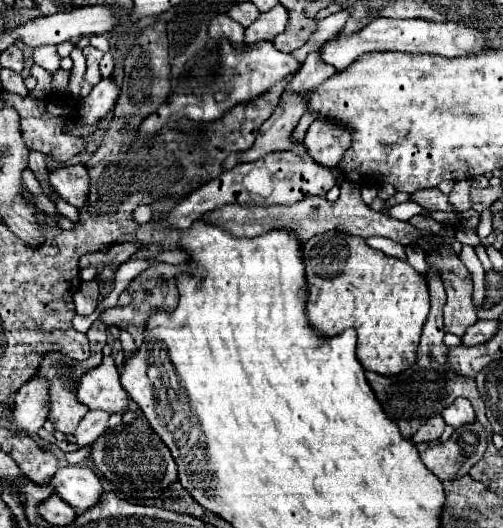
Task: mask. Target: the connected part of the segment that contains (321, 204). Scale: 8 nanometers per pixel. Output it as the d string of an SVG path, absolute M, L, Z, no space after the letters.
M345 180L341 184L341 196L335 202L329 202L323 196L313 196L313 198L303 198L295 204L287 206L245 206L245 204L225 204L213 212L207 212L205 218L209 222L215 222L229 230L235 236L247 236L253 238L257 234L265 234L273 228L289 228L293 230L301 242L307 242L313 234L323 234L327 230L341 230L351 236L363 236L371 238L372 236L388 237L403 246L415 243L419 237L419 231L409 222L399 221L390 216L385 216L383 212L375 212L367 208L361 200L359 186L353 182Z

